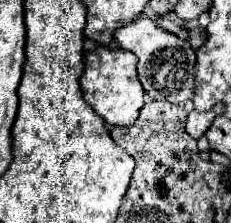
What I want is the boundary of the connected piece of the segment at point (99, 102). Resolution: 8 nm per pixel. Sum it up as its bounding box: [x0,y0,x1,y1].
[80,47,144,125]

